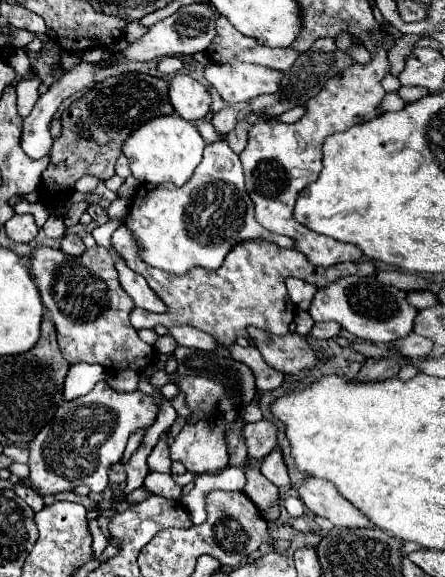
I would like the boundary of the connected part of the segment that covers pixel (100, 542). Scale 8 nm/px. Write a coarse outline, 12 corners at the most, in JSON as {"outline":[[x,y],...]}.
{"outline":[[88,522],[93,537],[94,559],[99,558],[107,546],[107,538],[97,523]]}

